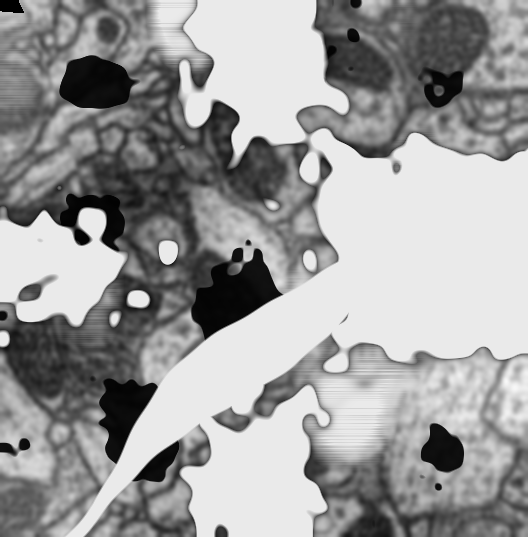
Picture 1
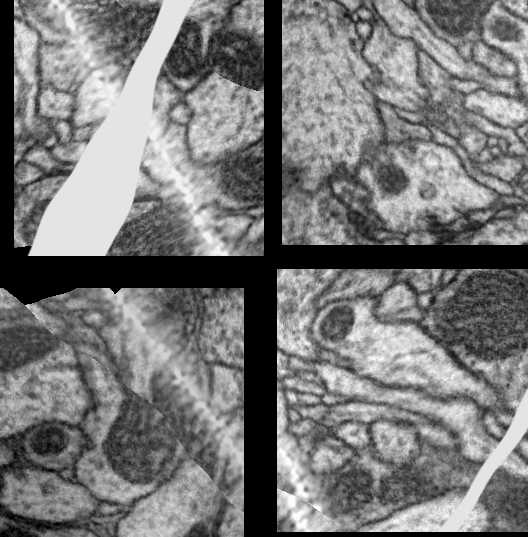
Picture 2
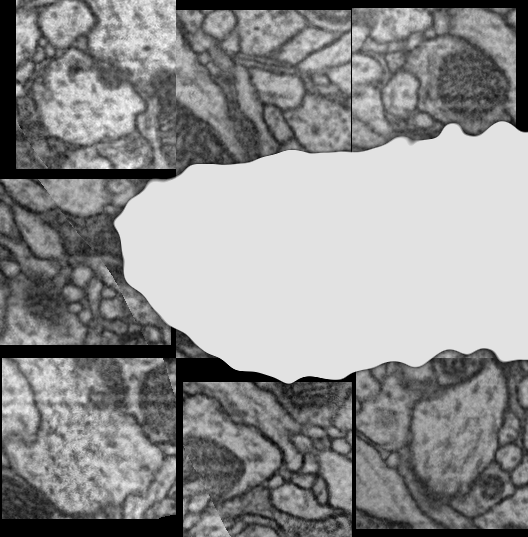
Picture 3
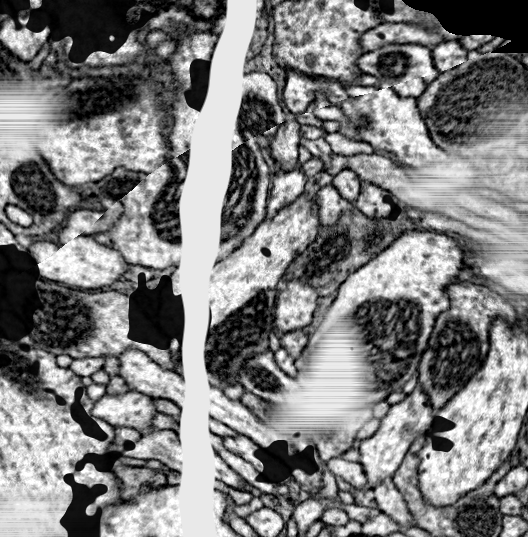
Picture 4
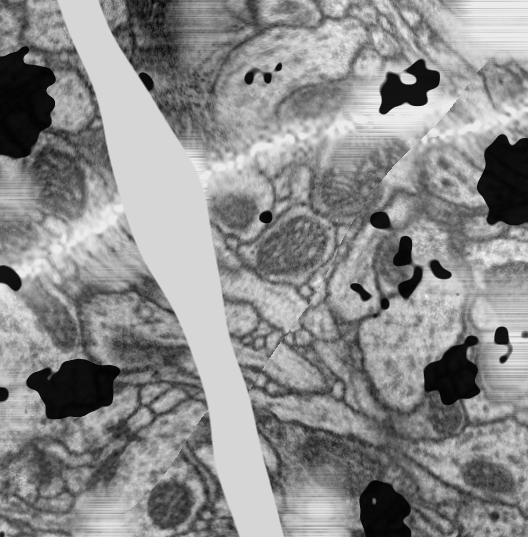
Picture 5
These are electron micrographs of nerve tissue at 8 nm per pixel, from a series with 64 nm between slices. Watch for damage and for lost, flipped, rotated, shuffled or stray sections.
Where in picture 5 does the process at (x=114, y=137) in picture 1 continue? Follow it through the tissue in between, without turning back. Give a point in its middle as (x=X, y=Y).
(x=385, y=45)

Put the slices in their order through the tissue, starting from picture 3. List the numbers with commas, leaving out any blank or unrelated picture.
3, 5, 4, 2, 1

